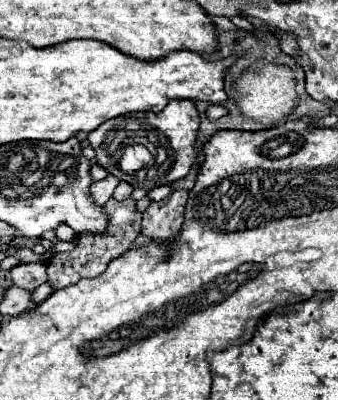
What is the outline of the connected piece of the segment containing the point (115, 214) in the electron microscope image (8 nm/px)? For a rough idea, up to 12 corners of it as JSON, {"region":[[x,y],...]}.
{"region":[[133,199],[105,203],[109,231],[47,265],[53,289],[101,275],[139,237]]}

